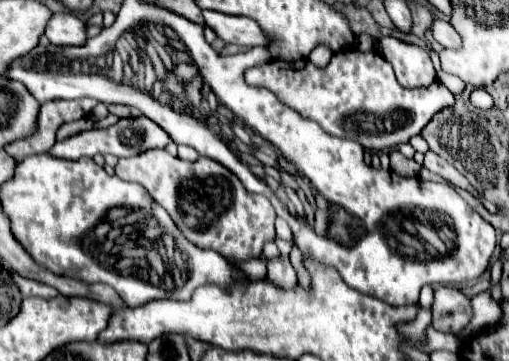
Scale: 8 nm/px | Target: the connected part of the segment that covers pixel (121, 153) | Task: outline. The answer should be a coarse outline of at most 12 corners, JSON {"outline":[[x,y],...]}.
{"outline":[[140,117],[120,119],[56,143],[62,159],[132,157],[174,143]]}

